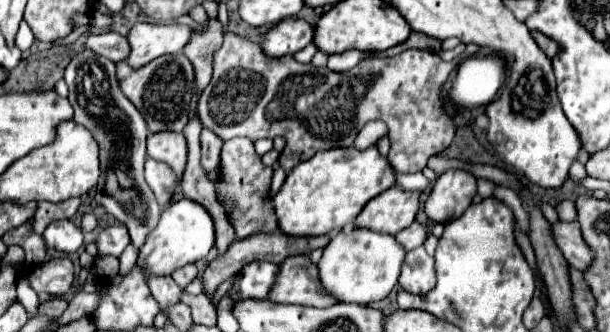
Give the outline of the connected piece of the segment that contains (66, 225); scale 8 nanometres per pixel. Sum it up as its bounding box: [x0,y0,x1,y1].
[43,220,83,252]

